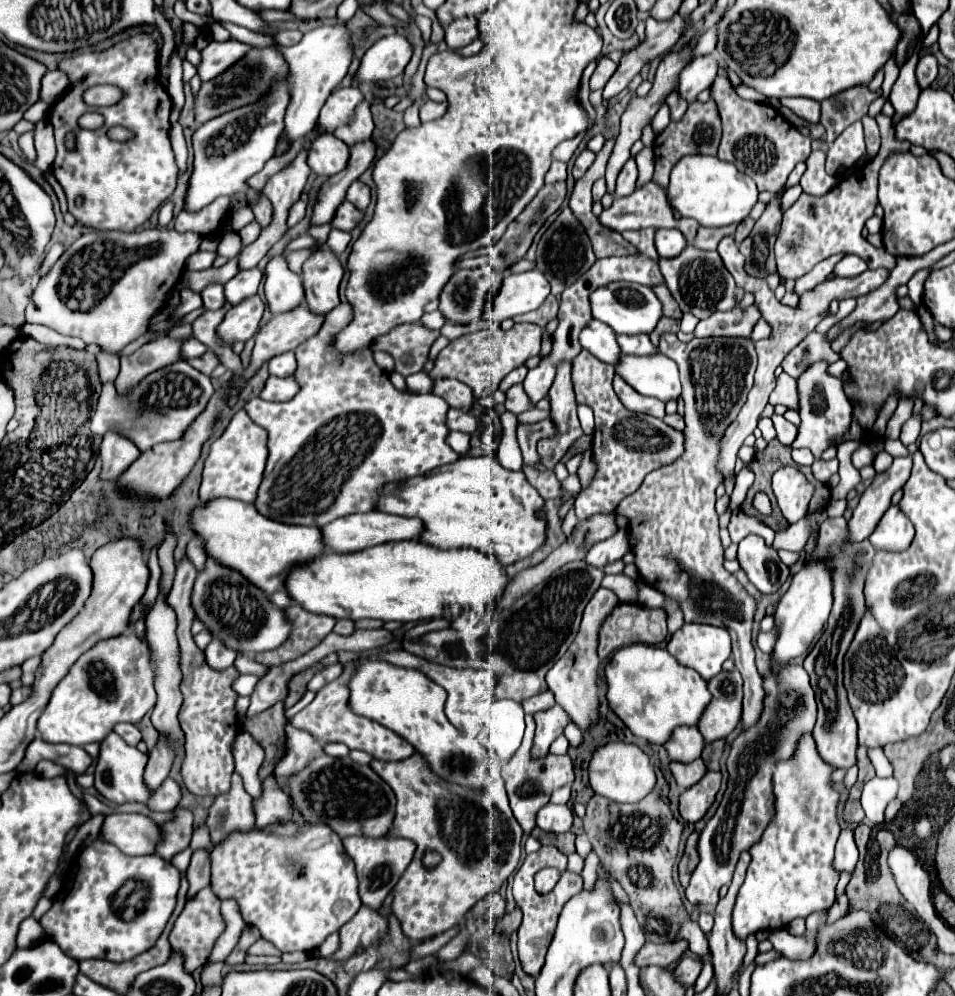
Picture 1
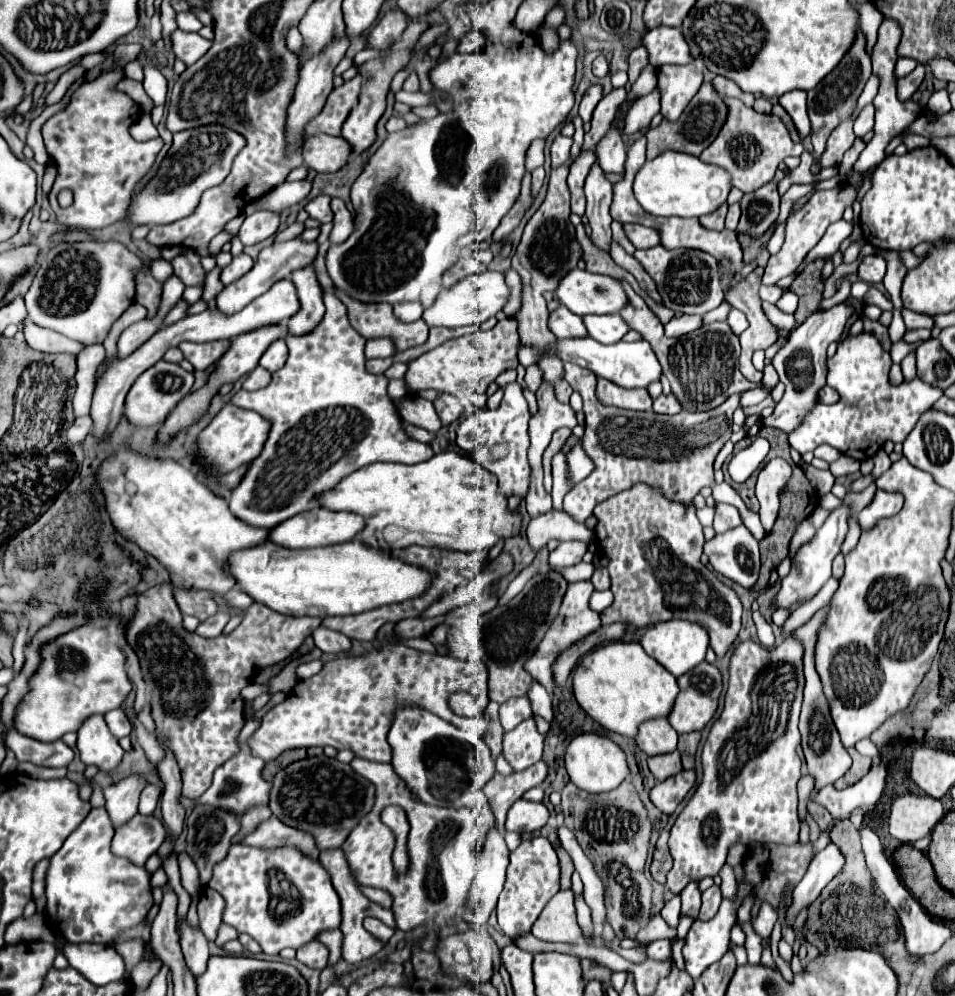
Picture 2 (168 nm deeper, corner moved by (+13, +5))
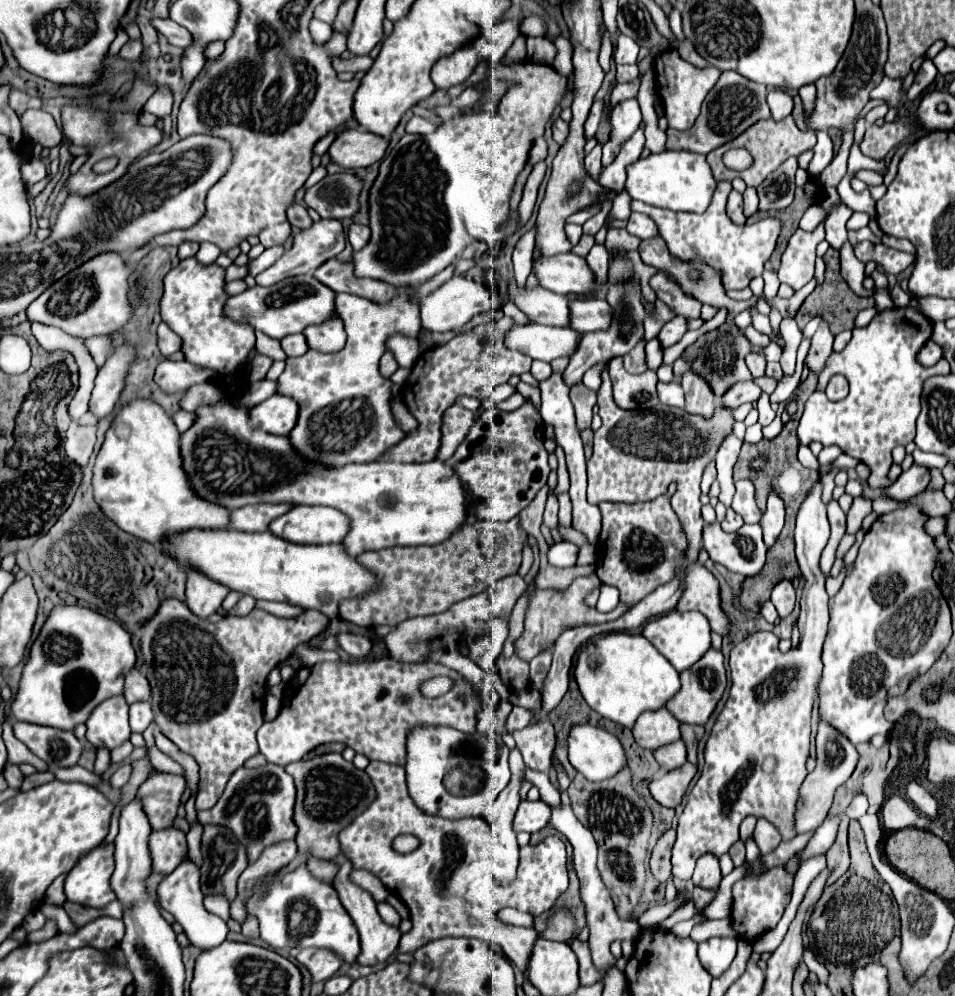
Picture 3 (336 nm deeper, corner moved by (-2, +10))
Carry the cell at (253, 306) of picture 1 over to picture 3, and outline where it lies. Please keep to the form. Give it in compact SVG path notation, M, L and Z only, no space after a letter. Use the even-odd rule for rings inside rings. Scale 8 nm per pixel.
M320 220L316 224L312 224L310 228L298 232L294 236L292 248L284 252L284 256L280 260L276 260L276 264L272 264L270 268L266 268L264 272L260 272L256 276L256 284L258 286L272 286L288 276L296 276L296 274L312 274L318 266L322 266L326 260L336 258L342 250L344 250L344 228L340 224L340 220Z

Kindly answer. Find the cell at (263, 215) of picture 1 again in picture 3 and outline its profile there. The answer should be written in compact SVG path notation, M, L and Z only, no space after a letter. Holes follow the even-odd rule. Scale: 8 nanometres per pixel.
M282 222L282 224L274 224L272 228L264 228L258 238L262 242L264 248L276 246L276 244L284 244L284 240L290 236L290 224Z

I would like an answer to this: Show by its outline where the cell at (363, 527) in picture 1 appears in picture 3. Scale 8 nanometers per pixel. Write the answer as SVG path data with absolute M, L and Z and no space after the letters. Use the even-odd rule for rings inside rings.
M294 506L270 524L270 532L294 544L334 544L348 534L350 520L328 506Z

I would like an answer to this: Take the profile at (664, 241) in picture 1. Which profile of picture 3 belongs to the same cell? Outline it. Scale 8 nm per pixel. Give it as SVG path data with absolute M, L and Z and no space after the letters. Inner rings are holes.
M632 212L630 220L628 220L628 226L626 226L626 230L628 230L630 234L634 234L634 236L642 238L642 240L644 240L644 238L658 236L656 222L654 222L650 216L646 216L646 214L636 214L636 212Z

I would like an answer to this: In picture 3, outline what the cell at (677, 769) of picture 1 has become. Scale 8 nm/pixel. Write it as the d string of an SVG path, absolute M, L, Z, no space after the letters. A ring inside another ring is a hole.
M682 740L674 742L674 744L668 744L668 746L662 746L654 752L662 772L668 772L668 770L676 770L680 768L684 762L686 762L686 746Z

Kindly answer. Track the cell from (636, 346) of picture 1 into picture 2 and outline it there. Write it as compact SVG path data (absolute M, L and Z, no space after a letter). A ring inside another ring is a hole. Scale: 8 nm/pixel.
M611 313L611 315L585 315L583 325L585 325L589 337L603 343L603 345L621 341L621 337L629 331L625 321L621 321L621 317L617 313Z

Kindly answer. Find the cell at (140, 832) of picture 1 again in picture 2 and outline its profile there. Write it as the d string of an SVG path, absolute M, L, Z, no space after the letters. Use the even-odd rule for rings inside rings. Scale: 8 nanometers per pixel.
M137 815L115 831L111 849L135 865L145 865L145 861L159 849L161 841L165 841L165 827L161 819L153 815Z

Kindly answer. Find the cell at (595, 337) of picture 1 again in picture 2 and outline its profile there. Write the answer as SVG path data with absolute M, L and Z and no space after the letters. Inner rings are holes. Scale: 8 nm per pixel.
M563 305L549 313L549 329L555 337L585 337L585 327L581 317L565 309Z

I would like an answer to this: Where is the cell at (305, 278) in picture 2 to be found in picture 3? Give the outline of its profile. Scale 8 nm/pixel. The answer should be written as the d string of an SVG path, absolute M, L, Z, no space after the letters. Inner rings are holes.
M332 312L324 324L310 324L302 334L308 340L308 346L320 352L336 352L346 344L344 322L340 320L338 312Z

